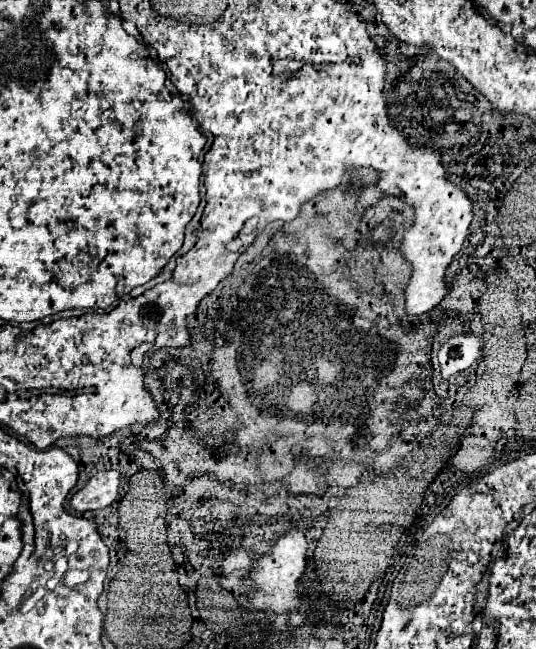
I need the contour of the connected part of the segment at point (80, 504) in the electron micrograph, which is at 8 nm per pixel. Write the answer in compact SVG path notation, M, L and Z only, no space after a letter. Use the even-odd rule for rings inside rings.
M99 471L71 497L71 507L79 513L109 507L117 499L119 481L121 475L117 471Z

